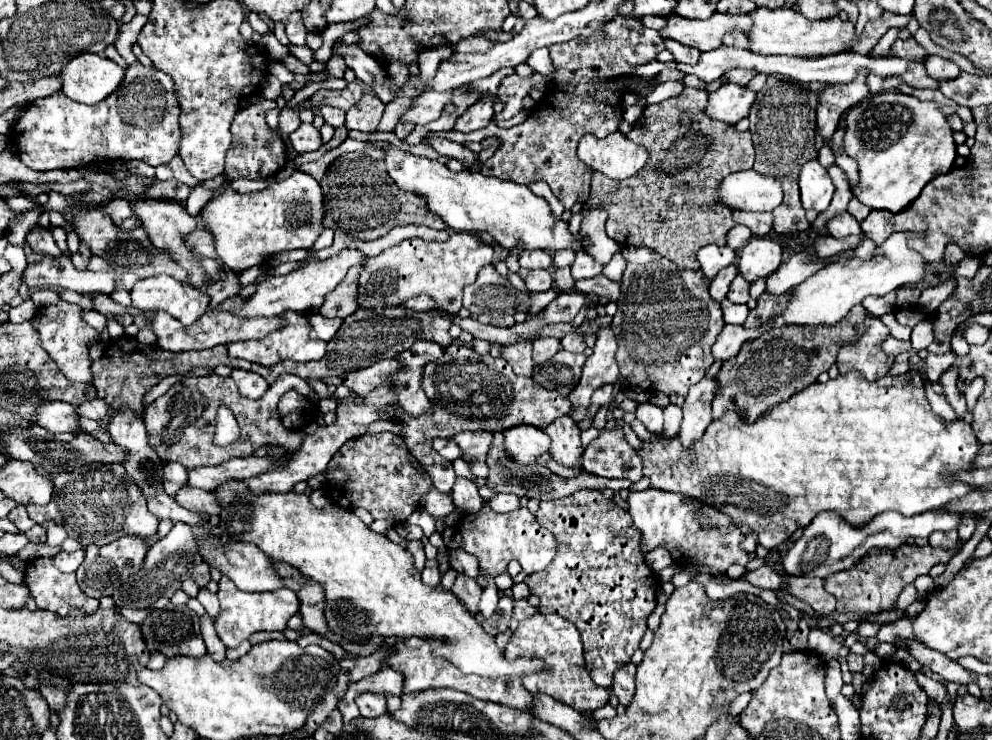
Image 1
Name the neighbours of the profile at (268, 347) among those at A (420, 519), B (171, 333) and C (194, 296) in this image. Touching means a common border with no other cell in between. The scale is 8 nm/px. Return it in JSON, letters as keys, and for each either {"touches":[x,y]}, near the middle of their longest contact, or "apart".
{"A":"apart","B":{"touches":[263,337]},"C":"apart"}

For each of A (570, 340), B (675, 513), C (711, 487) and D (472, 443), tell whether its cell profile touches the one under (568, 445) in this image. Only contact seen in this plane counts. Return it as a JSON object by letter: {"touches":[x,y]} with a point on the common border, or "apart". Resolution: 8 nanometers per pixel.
{"A":"apart","B":"apart","C":"apart","D":"apart"}

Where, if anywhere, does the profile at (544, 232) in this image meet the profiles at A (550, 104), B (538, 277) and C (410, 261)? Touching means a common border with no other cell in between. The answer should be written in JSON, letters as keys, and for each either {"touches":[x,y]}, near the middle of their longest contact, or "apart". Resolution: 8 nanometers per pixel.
{"A":{"touches":[504,179]},"B":"apart","C":{"touches":[465,232]}}

